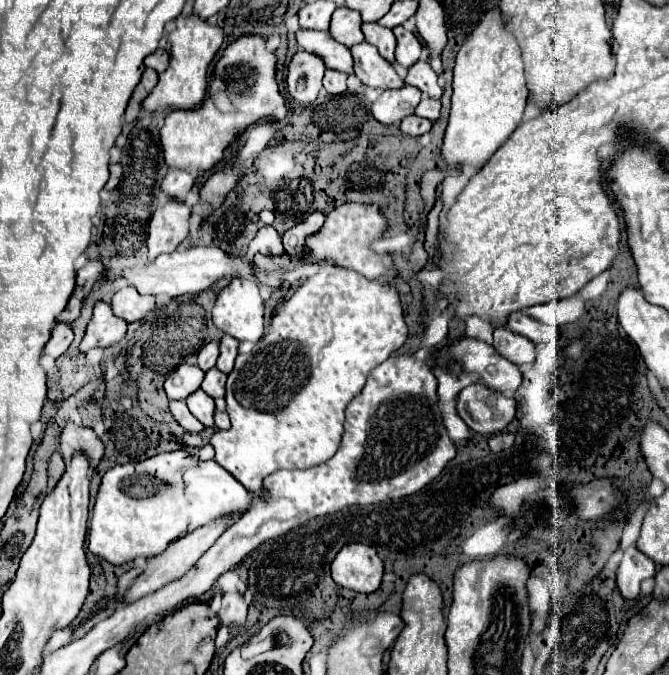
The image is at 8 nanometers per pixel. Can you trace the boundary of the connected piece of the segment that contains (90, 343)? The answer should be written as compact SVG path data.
M97 302L93 308L93 316L87 324L85 336L79 344L81 352L87 352L95 346L113 346L127 334L127 322L117 318L111 312L111 306L105 302Z

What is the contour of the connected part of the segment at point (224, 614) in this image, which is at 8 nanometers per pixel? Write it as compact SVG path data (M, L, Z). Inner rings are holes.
M225 592L219 610L221 626L243 626L247 618L247 602L241 592Z

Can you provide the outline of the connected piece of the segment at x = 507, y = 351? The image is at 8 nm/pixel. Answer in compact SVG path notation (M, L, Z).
M497 328L493 332L493 348L509 358L511 362L517 362L519 366L527 366L527 364L533 364L535 358L537 358L537 352L535 352L535 344L517 334L517 332L511 332L507 328Z

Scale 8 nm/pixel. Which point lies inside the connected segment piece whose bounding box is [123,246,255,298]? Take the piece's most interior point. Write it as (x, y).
(193, 270)

